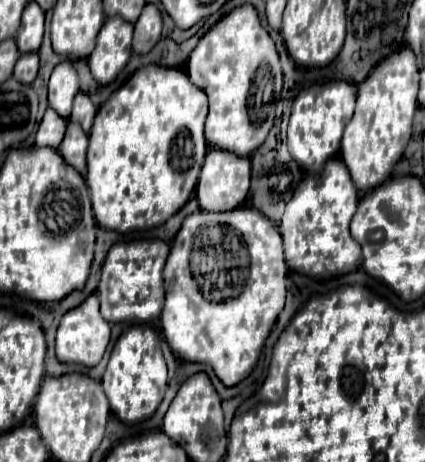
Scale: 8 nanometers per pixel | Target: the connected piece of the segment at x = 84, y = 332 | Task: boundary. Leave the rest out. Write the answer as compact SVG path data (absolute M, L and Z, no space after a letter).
M92 294L78 308L64 314L60 328L56 332L56 358L62 364L82 364L92 368L102 360L108 348L108 342L110 342L110 324L102 320L102 314L98 308L98 296Z

